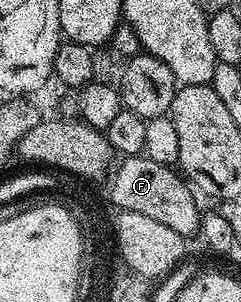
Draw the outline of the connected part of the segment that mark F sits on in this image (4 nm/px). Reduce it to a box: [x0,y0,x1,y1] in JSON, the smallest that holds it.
[111,155,200,238]

